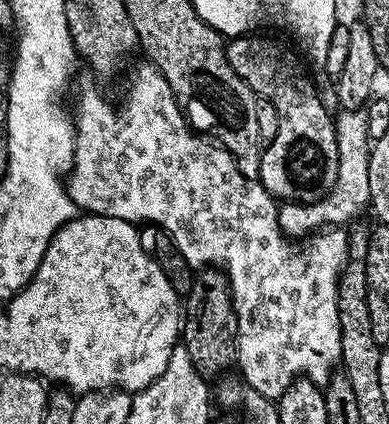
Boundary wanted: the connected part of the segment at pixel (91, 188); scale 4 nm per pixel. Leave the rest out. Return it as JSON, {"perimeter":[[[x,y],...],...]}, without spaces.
{"perimeter":[[[142,64],[142,67],[134,74],[130,82],[130,91],[126,94],[126,103],[117,110],[106,98],[101,98],[96,91],[90,90],[78,102],[78,118],[73,119],[74,124],[74,165],[70,167],[68,177],[64,185],[70,199],[74,201],[79,211],[87,214],[99,214],[105,218],[119,218],[125,222],[143,224],[142,222],[155,222],[163,226],[170,233],[176,249],[182,253],[182,258],[193,268],[217,268],[225,274],[230,282],[230,294],[234,297],[234,311],[238,317],[238,361],[236,363],[237,373],[243,382],[248,383],[260,396],[276,400],[285,392],[297,378],[308,377],[319,387],[325,387],[326,381],[331,374],[335,373],[336,367],[342,361],[342,349],[340,348],[340,316],[338,315],[338,276],[346,267],[348,261],[348,238],[341,229],[330,228],[325,232],[318,232],[309,239],[310,242],[298,258],[290,255],[291,239],[282,233],[278,223],[279,203],[262,187],[261,181],[249,178],[240,172],[236,160],[223,146],[209,137],[203,136],[186,121],[186,115],[182,113],[176,96],[164,80],[164,76],[155,66]]]}

